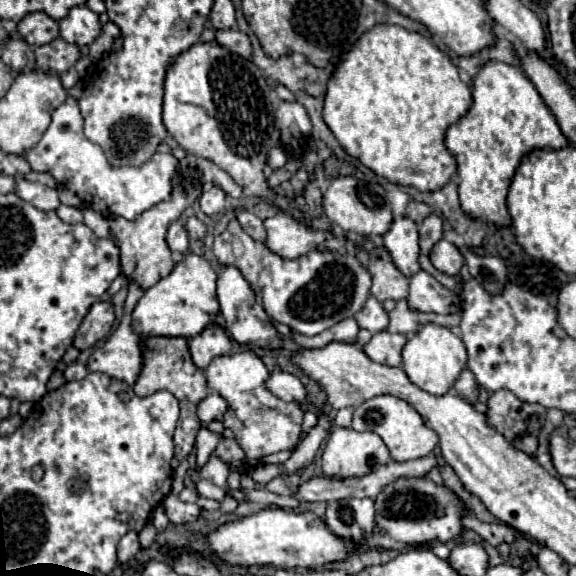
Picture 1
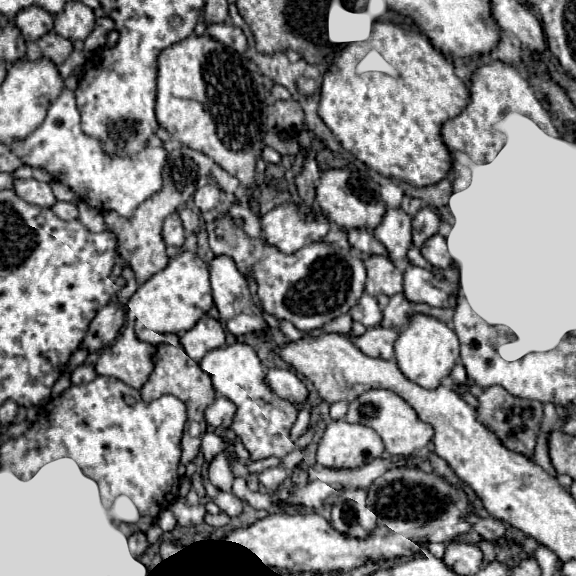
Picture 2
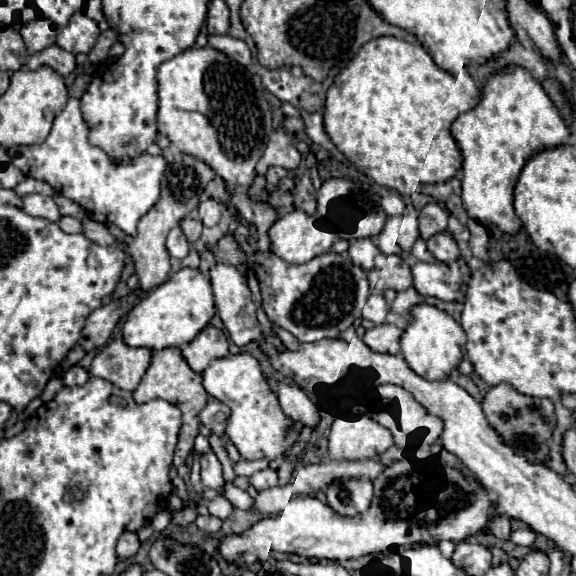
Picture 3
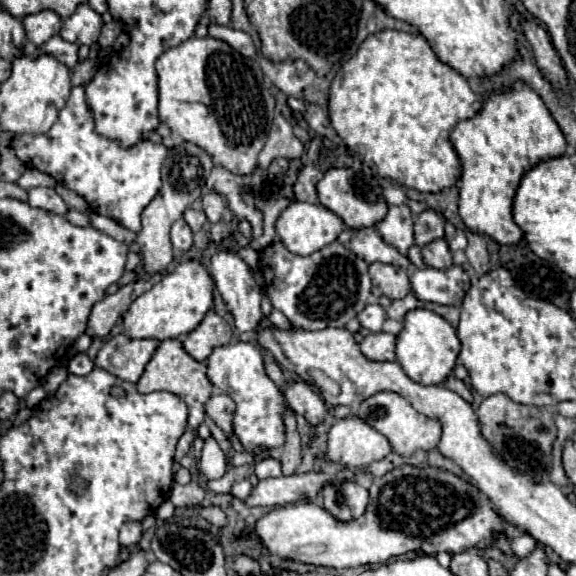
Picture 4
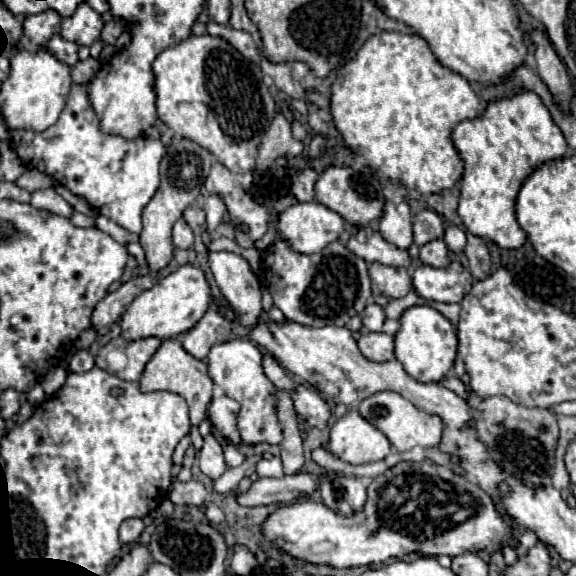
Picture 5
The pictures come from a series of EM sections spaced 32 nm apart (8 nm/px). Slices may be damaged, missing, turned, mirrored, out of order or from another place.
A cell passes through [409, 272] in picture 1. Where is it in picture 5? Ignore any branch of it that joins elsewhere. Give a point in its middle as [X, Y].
[396, 227]

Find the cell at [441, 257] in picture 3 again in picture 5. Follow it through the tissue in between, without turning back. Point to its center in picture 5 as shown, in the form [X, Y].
[436, 253]

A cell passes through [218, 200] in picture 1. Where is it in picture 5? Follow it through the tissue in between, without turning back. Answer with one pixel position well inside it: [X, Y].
[214, 206]

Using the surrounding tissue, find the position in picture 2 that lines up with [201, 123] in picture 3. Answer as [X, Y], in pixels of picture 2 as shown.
[198, 110]

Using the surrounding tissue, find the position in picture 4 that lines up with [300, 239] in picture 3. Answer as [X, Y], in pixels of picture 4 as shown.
[303, 231]

